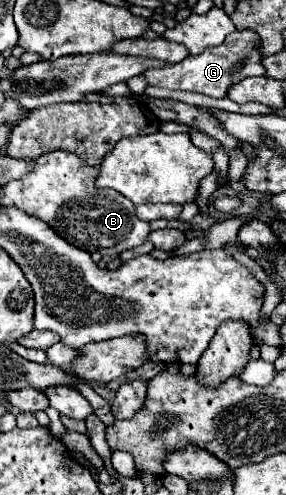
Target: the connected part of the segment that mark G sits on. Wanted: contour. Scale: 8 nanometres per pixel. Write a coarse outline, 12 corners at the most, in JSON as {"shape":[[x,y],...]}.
{"shape":[[236,30],[170,68],[146,70],[150,86],[224,98],[264,76],[260,36]]}

